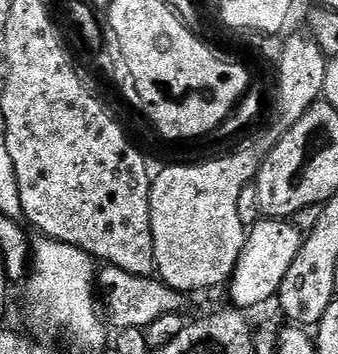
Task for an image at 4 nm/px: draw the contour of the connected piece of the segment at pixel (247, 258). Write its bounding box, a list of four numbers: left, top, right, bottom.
[230,219,304,310]

